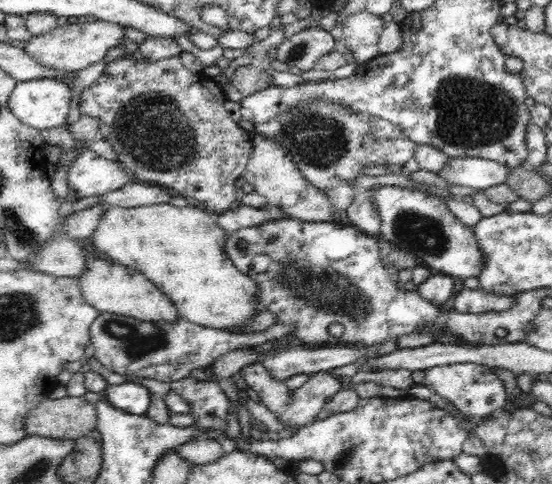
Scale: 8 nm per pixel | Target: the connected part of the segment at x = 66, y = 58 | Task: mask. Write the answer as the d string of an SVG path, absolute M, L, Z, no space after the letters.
M82 19L78 23L56 26L45 34L29 39L25 43L24 51L43 66L65 72L77 72L103 61L107 51L122 46L123 36L123 26L120 24L105 20L88 22Z

